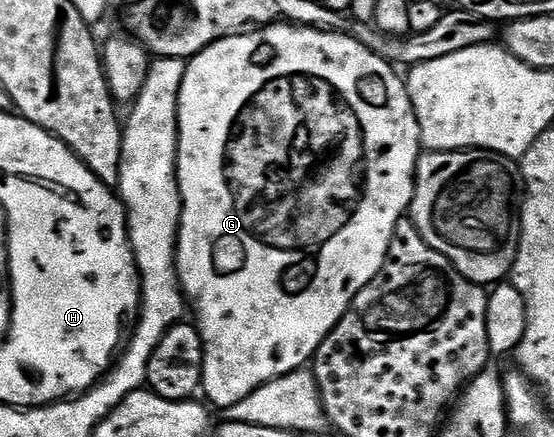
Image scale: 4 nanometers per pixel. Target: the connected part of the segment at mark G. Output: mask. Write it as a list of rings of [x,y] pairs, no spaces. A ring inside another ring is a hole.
[[[276,22],[274,26],[260,26],[250,32],[234,34],[228,38],[217,40],[209,44],[197,56],[193,56],[187,62],[185,80],[181,84],[179,93],[179,159],[177,160],[177,176],[179,177],[179,191],[183,201],[183,211],[179,221],[179,243],[175,249],[175,267],[179,273],[179,284],[183,288],[186,301],[195,309],[194,321],[199,328],[199,335],[203,341],[203,385],[201,394],[212,407],[224,406],[230,408],[236,406],[245,396],[249,396],[257,388],[277,380],[281,376],[291,374],[294,370],[302,370],[314,359],[315,354],[321,348],[321,344],[333,332],[333,328],[345,316],[345,312],[351,307],[351,301],[377,276],[377,272],[385,264],[385,256],[389,252],[389,244],[393,240],[393,232],[397,224],[410,211],[413,192],[415,191],[415,169],[419,163],[421,143],[419,140],[419,125],[413,104],[409,100],[406,81],[401,77],[400,71],[392,63],[385,61],[380,54],[374,54],[365,44],[361,44],[350,33],[337,30],[314,30],[308,26],[292,26],[289,22]]]

